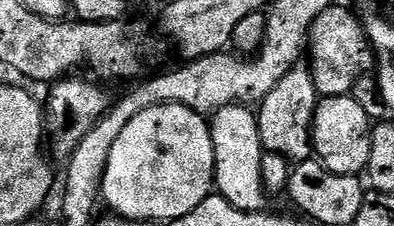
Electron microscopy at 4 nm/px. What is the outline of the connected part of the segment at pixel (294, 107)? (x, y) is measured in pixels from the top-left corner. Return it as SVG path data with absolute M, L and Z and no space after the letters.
M307 64L295 65L290 72L282 75L282 83L278 83L278 87L266 95L256 113L258 135L265 153L282 155L290 163L313 160L312 124L316 118L316 106L321 100L314 75Z

